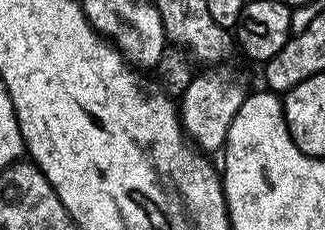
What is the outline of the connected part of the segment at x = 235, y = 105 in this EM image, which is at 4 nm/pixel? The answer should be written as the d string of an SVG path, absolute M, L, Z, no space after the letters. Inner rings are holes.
M212 67L207 71L197 72L190 87L186 87L186 91L178 99L180 126L184 129L185 137L208 155L219 154L223 150L230 135L230 123L234 123L234 115L238 115L250 92L247 79L238 70L224 68L228 67Z

